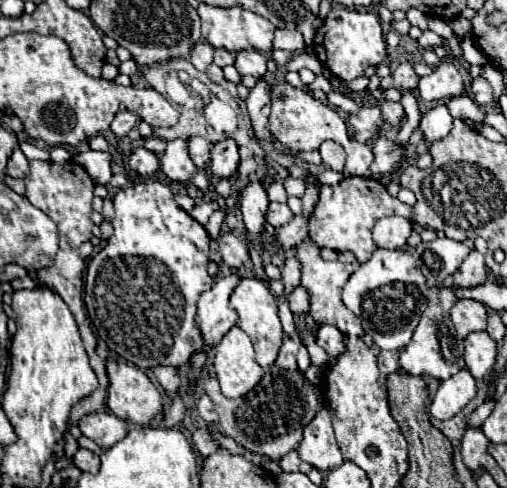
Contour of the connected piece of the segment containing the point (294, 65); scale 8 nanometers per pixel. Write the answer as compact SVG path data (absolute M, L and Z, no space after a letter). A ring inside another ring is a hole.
M307 53L300 54L293 57L291 61L286 65L286 69L288 72L299 71L301 68L310 69L315 75L322 74L323 65L316 58Z

